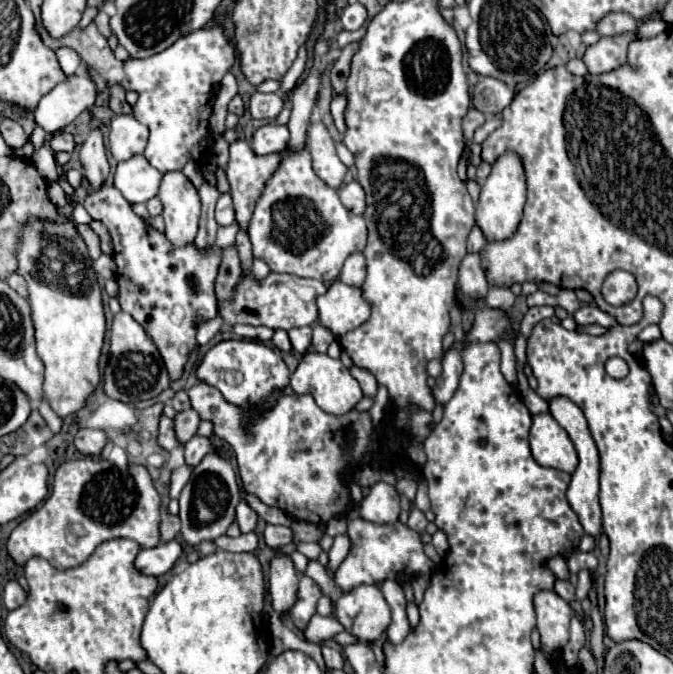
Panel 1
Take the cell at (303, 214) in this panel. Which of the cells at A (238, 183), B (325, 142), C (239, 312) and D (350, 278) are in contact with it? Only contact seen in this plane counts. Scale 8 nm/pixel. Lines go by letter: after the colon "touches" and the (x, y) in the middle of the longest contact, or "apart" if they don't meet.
A: touches (262, 189)
B: touches (314, 170)
C: touches (298, 275)
D: touches (346, 259)

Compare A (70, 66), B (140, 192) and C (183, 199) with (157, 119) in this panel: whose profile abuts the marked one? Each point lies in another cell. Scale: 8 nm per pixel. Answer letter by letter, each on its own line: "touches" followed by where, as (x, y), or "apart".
A: apart
B: touches (152, 166)
C: touches (172, 171)

